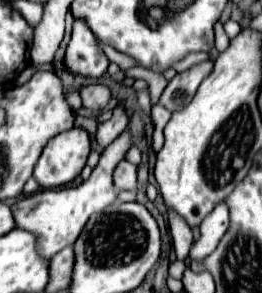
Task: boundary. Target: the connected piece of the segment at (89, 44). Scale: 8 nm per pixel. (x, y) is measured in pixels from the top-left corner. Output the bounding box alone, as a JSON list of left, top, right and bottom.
[65,20,109,78]

